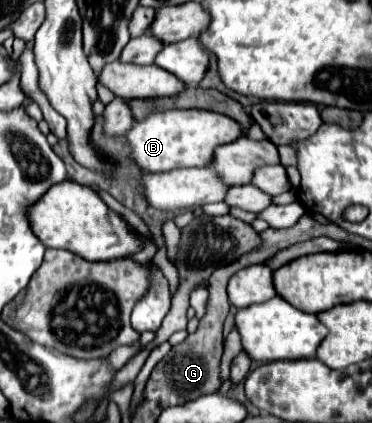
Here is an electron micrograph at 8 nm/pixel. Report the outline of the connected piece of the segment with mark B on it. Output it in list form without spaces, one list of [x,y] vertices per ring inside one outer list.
[[[164,110],[148,114],[144,120],[134,122],[126,134],[132,162],[146,172],[166,172],[174,168],[208,166],[212,152],[220,144],[228,144],[240,136],[240,124],[228,116],[200,110]]]

